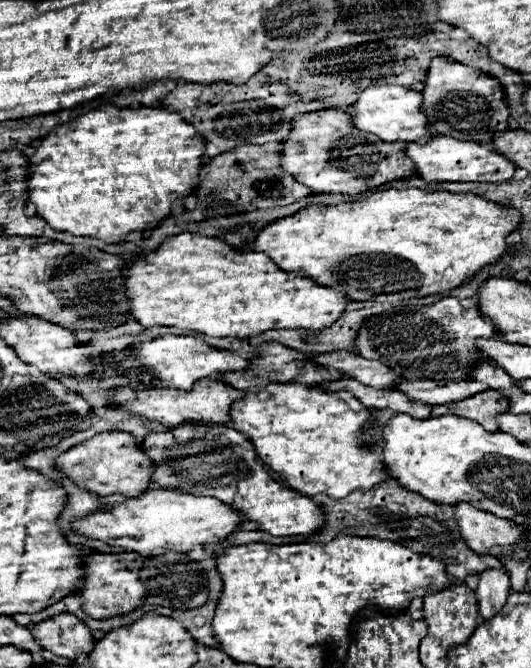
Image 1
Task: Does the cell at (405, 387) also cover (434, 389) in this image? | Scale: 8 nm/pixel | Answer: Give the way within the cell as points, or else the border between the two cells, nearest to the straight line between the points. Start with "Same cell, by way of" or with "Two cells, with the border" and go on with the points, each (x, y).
Same cell, by way of (422, 394)

